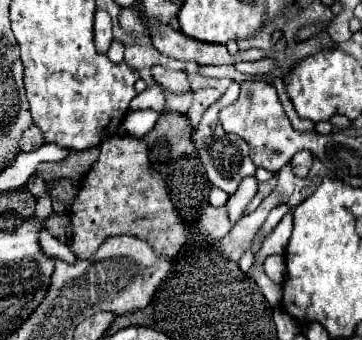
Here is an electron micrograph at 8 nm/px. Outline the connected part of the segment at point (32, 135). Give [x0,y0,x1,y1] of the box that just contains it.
[16,124,46,152]

